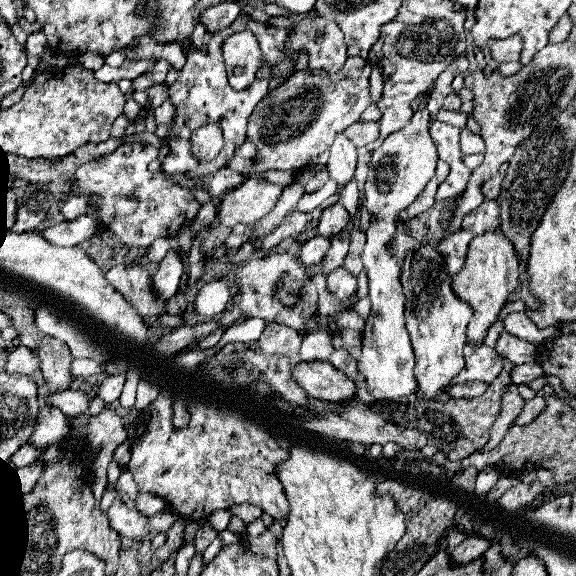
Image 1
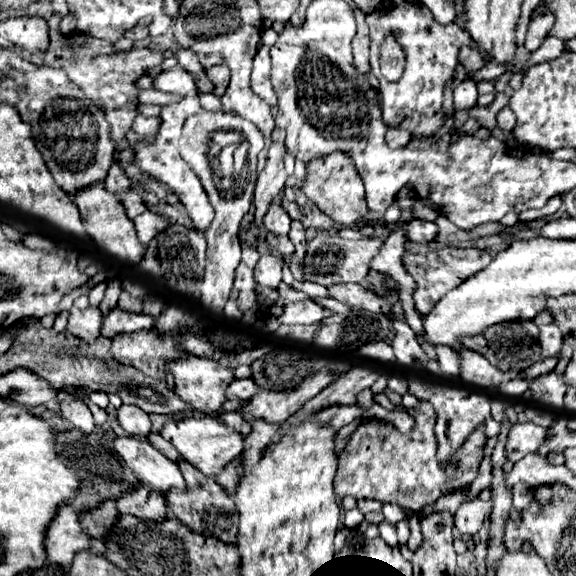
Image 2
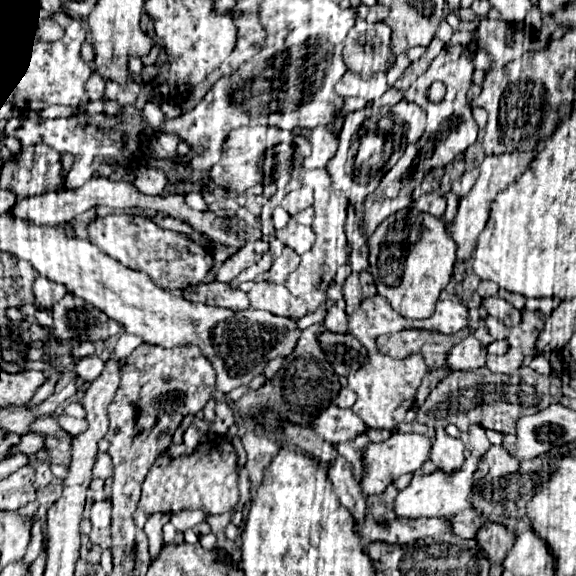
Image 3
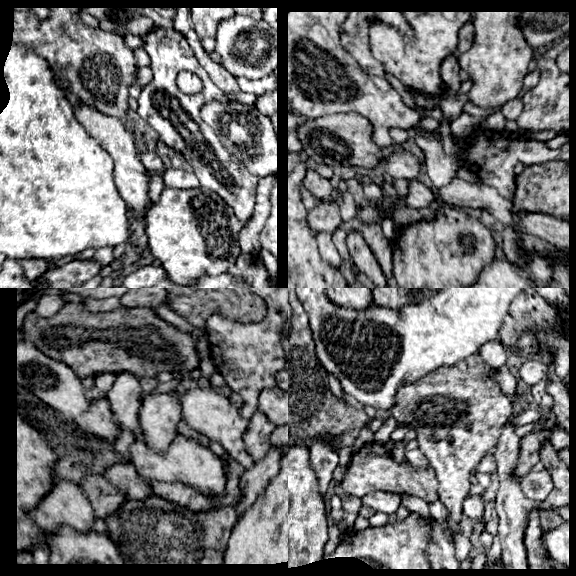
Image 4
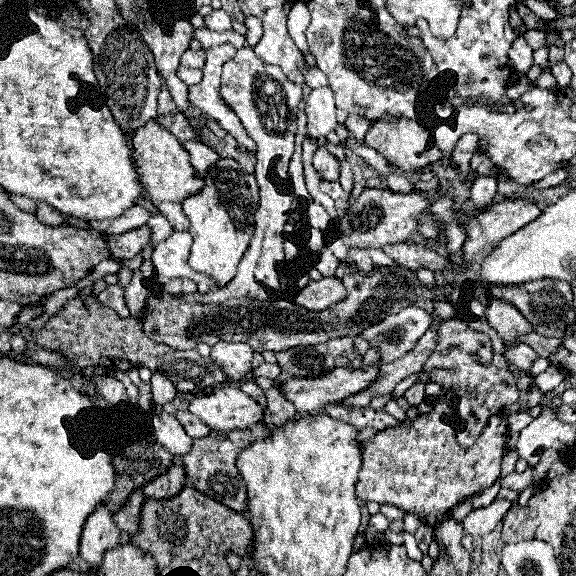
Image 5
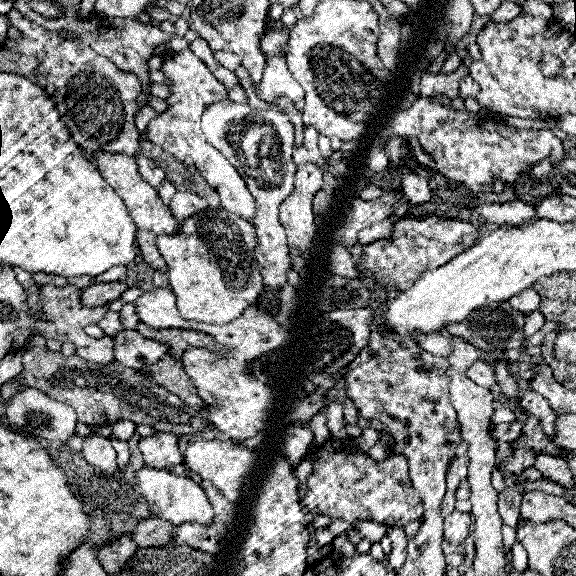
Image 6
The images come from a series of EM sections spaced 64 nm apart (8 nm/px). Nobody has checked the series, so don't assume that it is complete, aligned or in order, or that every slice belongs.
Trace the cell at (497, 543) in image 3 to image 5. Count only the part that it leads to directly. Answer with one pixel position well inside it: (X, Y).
(129, 519)

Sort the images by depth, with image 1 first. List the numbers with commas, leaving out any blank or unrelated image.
1, 5, 2, 6, 3, 4

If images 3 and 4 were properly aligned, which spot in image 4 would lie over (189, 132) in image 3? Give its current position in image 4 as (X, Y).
(409, 126)

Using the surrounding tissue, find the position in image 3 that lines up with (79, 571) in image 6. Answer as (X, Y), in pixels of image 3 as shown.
(524, 567)

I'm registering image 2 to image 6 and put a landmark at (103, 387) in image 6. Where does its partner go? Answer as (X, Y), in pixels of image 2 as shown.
(88, 362)

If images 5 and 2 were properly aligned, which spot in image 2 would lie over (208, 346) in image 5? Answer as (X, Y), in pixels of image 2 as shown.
(175, 371)

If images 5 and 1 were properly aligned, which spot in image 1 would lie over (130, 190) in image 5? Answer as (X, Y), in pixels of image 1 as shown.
(519, 298)

